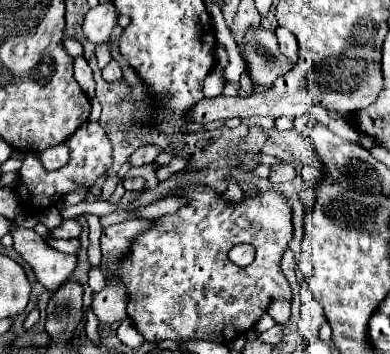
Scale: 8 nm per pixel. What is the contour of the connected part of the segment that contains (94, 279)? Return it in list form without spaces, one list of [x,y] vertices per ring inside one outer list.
[[[93,267],[89,272],[88,284],[94,293],[101,291],[105,286],[105,278],[98,267]]]

